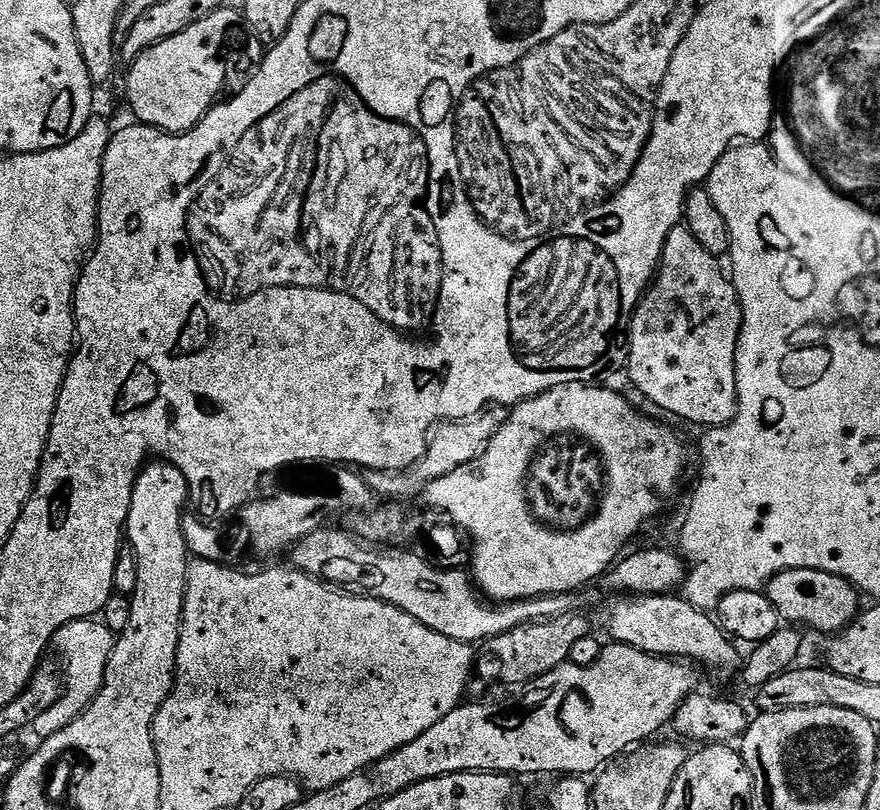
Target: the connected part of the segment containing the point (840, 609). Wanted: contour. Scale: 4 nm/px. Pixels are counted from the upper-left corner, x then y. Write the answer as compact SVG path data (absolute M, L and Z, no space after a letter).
M791 568L779 572L766 585L766 595L774 602L774 610L778 610L781 621L792 626L805 624L816 632L835 634L844 631L862 611L861 593L841 576L835 576L822 570L806 570Z

